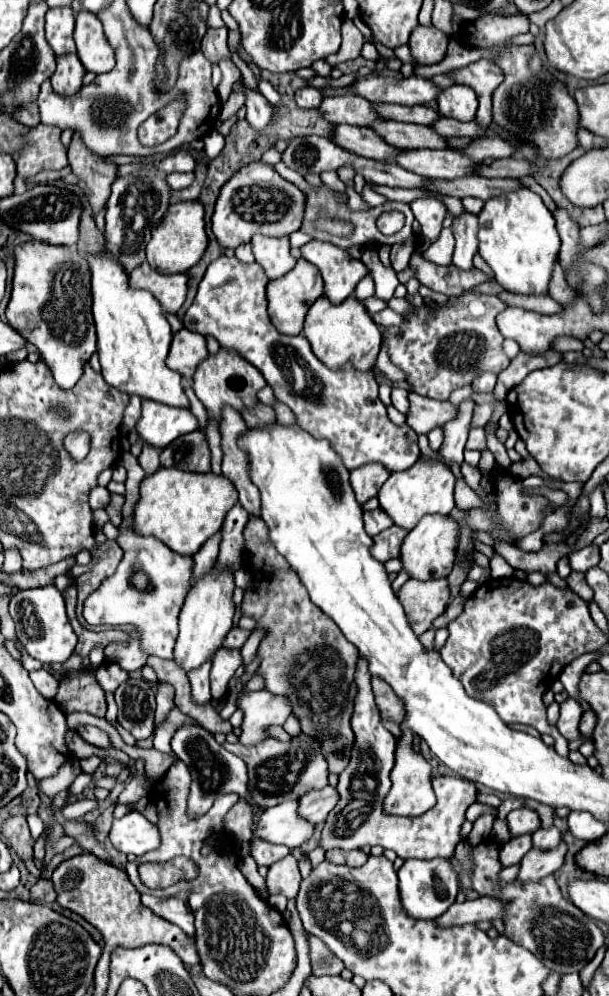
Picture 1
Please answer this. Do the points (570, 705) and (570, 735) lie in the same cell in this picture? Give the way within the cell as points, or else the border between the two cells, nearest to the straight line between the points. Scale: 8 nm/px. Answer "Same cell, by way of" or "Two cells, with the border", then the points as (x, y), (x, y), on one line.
Same cell, by way of (573, 720)

